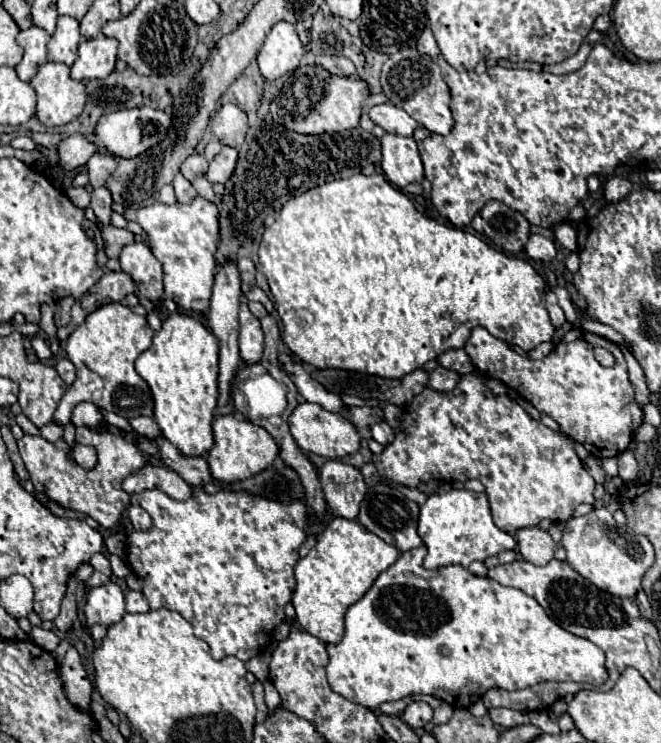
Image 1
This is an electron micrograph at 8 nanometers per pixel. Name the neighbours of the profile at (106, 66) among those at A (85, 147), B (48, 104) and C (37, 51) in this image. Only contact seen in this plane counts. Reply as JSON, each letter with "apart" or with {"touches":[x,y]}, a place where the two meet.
{"A":"apart","B":{"touches":[73,78]},"C":"apart"}

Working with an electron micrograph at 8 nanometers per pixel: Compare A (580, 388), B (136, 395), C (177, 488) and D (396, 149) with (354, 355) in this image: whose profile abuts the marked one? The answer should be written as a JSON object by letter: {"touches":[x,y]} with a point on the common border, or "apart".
{"A":{"touches":[490,333]},"B":"apart","C":"apart","D":{"touches":[389,181]}}

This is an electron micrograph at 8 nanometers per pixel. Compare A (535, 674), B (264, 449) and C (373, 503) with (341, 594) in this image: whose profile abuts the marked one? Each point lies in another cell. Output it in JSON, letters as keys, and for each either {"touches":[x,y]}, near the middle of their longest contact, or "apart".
{"A":{"touches":[359,599]},"B":"apart","C":{"touches":[378,536]}}

